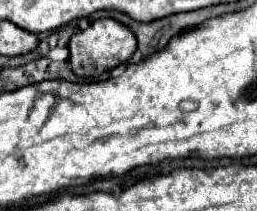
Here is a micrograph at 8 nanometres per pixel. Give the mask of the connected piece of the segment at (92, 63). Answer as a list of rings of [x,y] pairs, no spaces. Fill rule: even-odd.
[[[98,19],[88,29],[78,31],[72,35],[68,49],[70,49],[70,67],[78,77],[98,77],[104,71],[110,71],[122,63],[126,63],[136,51],[134,33],[124,29],[122,23],[114,19]]]

